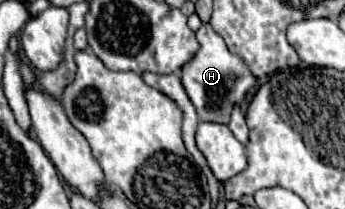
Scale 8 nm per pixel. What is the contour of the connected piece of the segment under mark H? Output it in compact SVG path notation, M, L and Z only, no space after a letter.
M209 23L201 25L201 29L197 31L197 41L201 45L197 55L189 63L185 63L181 69L183 87L191 103L195 105L201 121L227 123L233 105L245 99L247 91L255 85L255 77L249 73L247 65L227 49L223 37L217 35Z

